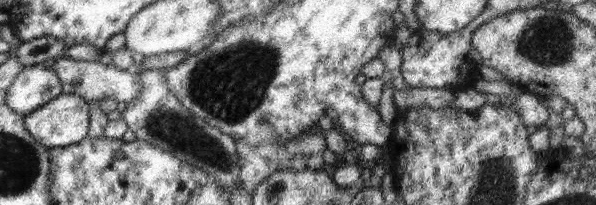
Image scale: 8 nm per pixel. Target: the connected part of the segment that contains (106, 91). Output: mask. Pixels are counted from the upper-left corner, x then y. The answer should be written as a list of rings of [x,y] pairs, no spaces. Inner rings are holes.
[[[68,58],[57,59],[57,64],[53,66],[57,72],[59,80],[62,82],[63,94],[79,95],[87,102],[100,102],[109,99],[126,104],[139,98],[142,93],[142,82],[140,81],[139,71],[119,70],[116,69],[109,61],[102,60],[99,62],[76,61]]]

